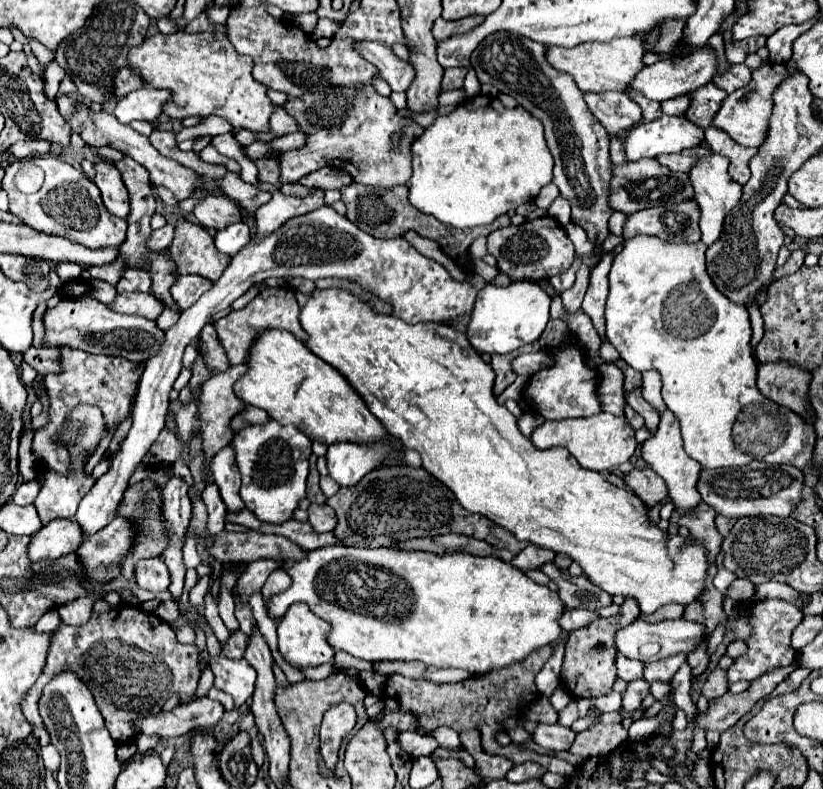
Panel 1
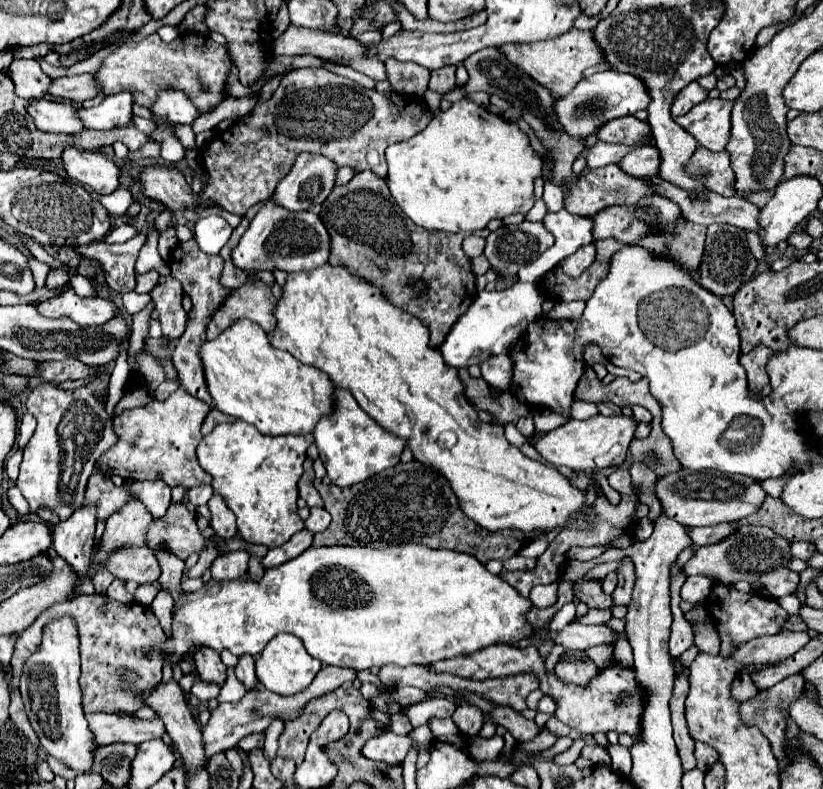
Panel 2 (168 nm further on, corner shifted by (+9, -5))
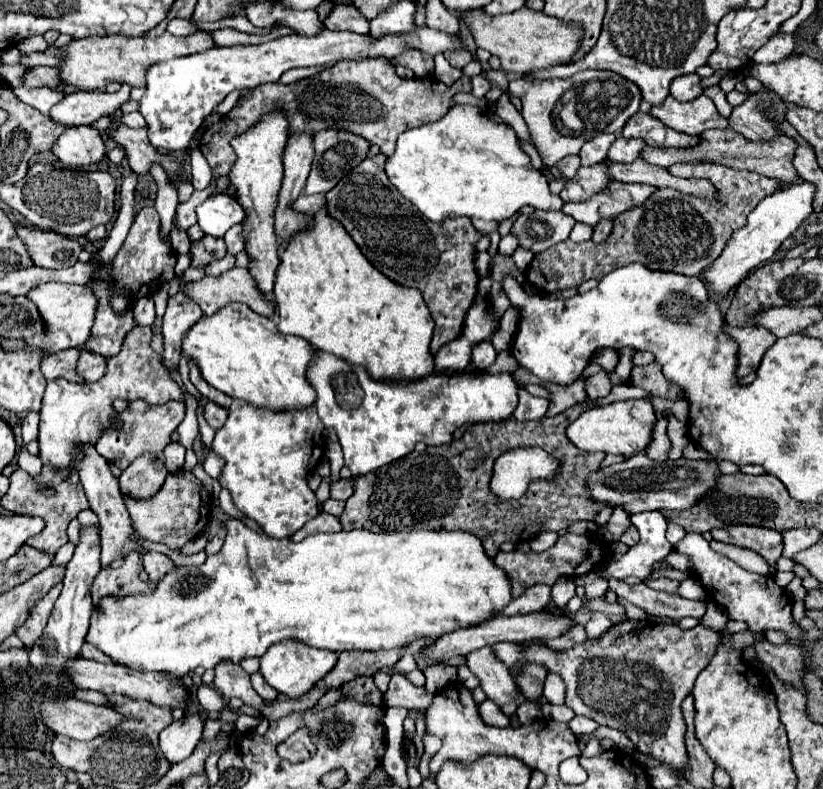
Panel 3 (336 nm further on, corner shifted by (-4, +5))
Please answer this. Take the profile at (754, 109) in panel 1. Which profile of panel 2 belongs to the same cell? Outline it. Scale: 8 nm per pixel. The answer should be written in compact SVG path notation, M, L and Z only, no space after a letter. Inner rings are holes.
M706 98L688 114L678 116L676 124L690 132L696 138L696 142L706 150L724 150L724 142L728 142L730 108L732 102L724 102L722 98Z

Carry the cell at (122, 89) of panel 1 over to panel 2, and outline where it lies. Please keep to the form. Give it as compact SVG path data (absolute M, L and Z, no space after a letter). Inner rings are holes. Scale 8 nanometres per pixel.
M82 74L82 76L62 76L54 78L48 94L56 98L70 100L74 104L84 102L88 98L94 98L100 90L96 90L96 82L92 82L92 74Z

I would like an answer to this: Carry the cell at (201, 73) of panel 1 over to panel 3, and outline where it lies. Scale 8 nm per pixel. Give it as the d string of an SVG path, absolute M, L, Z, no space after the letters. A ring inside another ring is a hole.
M197 30L185 38L177 38L169 32L159 38L127 38L127 36L91 36L83 40L71 40L63 50L67 52L61 68L61 80L65 84L77 86L81 90L103 90L111 82L129 84L145 88L145 68L161 60L175 56L189 56L191 52L203 52L205 48L215 48L213 36L209 32Z

